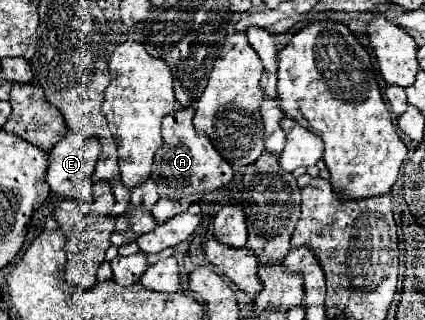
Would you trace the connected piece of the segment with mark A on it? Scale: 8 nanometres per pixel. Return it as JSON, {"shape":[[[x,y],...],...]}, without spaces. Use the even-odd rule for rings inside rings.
{"shape":[[[191,106],[179,108],[179,110],[175,110],[175,112],[171,112],[163,118],[163,150],[157,152],[157,156],[153,160],[153,168],[151,168],[151,176],[157,180],[159,196],[167,196],[167,198],[173,198],[173,200],[183,200],[183,198],[189,198],[193,192],[207,192],[207,190],[225,186],[233,178],[231,164],[223,156],[219,156],[219,152],[213,148],[211,140],[209,140],[209,136],[203,136],[195,130],[191,118],[193,118],[193,108]]]}

